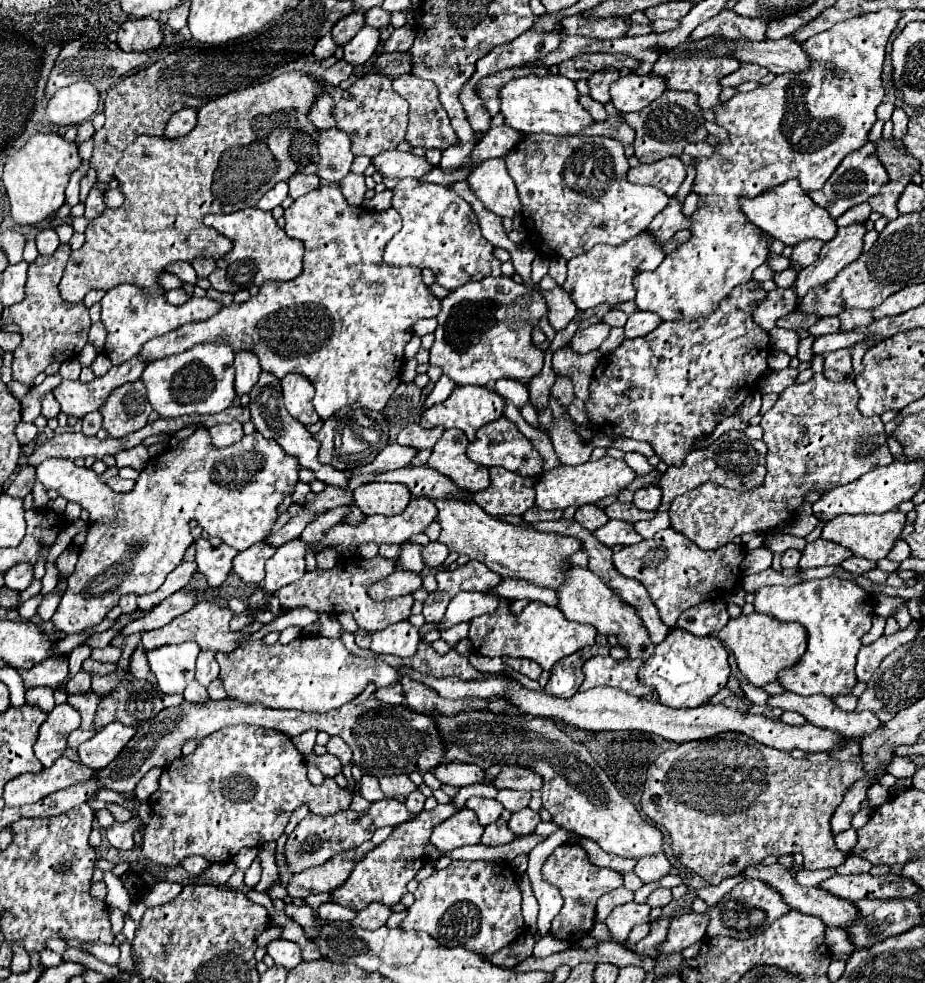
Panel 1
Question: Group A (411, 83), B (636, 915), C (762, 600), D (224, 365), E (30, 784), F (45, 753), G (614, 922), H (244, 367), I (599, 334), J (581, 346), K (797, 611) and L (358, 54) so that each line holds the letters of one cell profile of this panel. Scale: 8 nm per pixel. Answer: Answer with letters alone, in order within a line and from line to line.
A
B G
C K
D
E
F
H
I J
L

